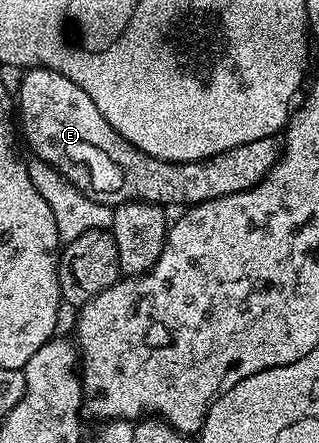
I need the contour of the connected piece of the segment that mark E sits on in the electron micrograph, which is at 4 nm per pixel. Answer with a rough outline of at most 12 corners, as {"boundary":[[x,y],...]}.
{"boundary":[[44,66],[18,125],[90,199],[191,207],[254,187],[270,136],[201,161],[138,151],[94,99]]}

